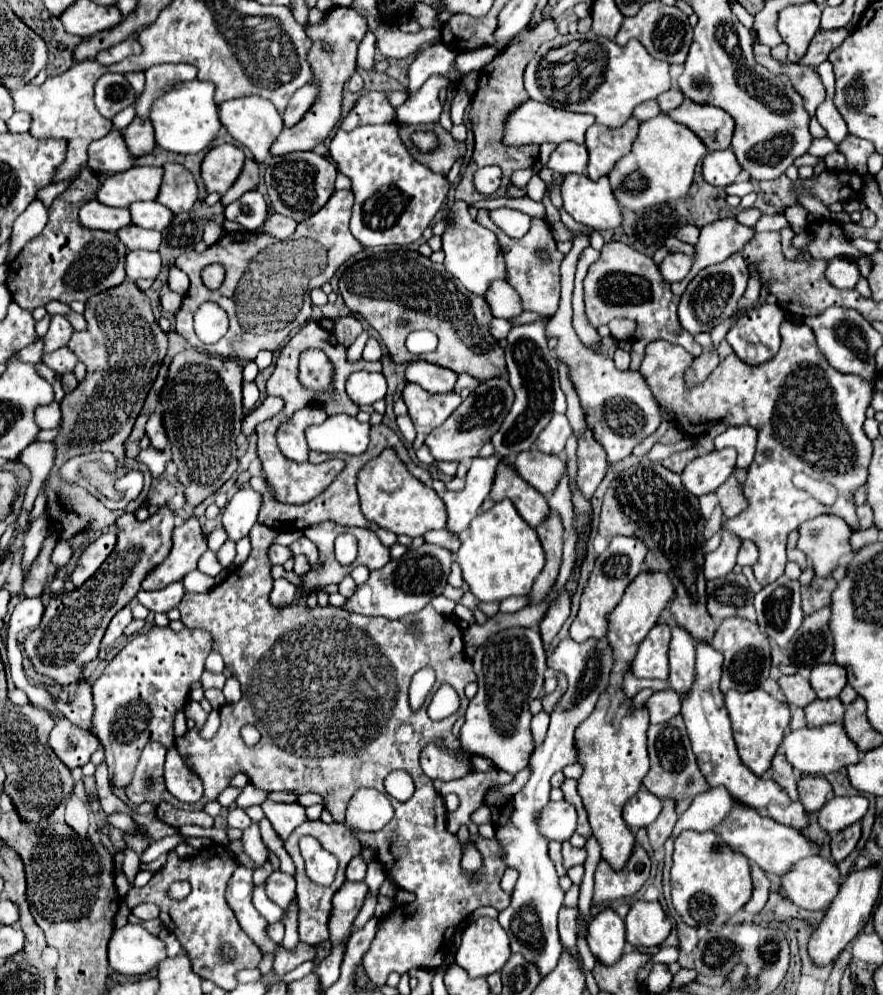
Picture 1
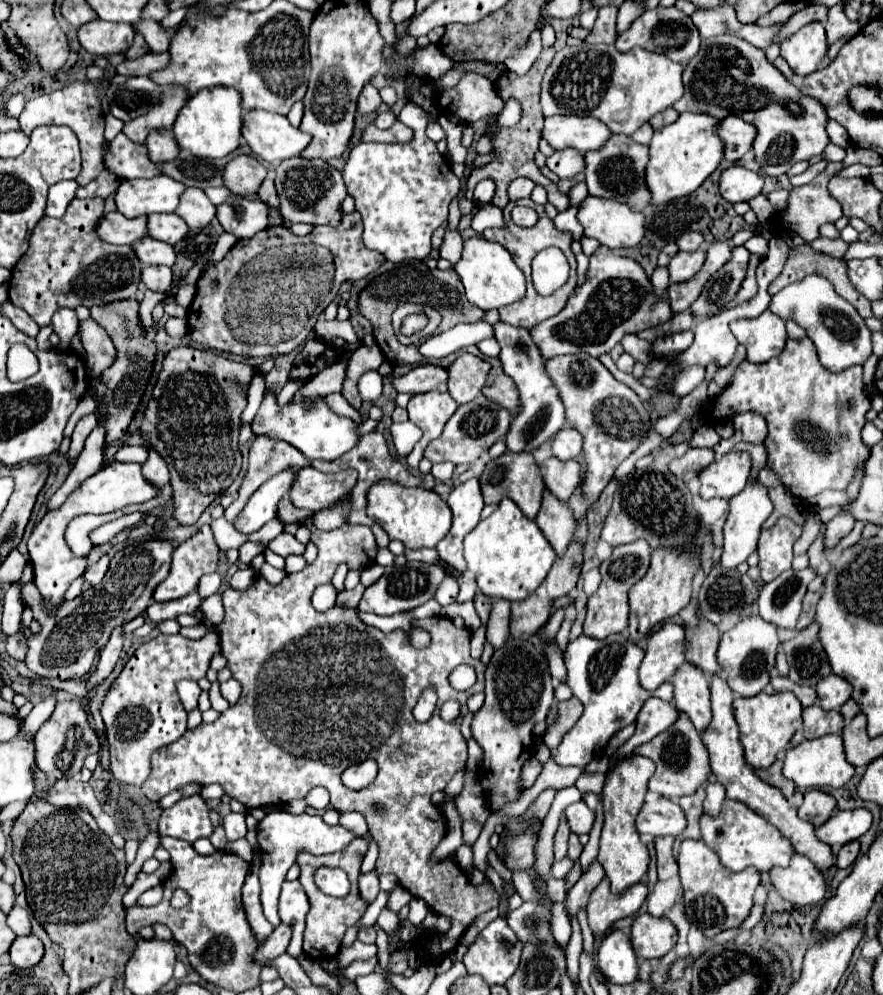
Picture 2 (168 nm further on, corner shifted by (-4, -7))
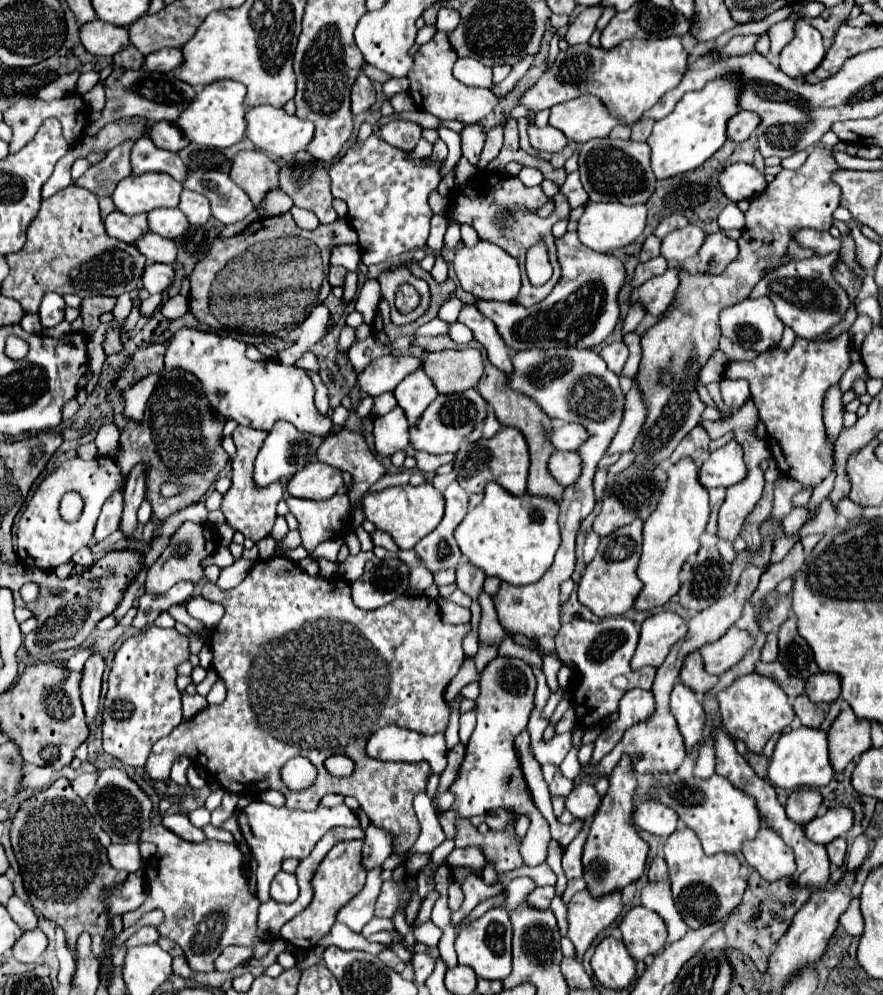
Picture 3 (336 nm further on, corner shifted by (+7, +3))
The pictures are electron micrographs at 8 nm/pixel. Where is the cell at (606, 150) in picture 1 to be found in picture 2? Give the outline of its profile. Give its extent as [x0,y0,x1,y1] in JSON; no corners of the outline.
[584,135,652,211]

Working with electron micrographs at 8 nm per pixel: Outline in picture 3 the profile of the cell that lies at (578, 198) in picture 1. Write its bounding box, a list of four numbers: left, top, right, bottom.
[579,201,647,251]

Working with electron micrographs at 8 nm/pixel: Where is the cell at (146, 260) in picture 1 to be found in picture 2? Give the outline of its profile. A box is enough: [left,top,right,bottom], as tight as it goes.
[142,267,172,293]

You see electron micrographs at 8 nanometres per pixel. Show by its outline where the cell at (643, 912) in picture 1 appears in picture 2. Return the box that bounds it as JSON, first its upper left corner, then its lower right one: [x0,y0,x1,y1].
[632,913,676,957]

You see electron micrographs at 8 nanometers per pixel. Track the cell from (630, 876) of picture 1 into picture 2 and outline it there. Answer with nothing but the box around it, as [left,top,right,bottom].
[586,879,648,939]

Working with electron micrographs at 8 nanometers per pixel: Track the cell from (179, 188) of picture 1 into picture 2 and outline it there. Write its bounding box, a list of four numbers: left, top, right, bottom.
[176,187,216,229]

